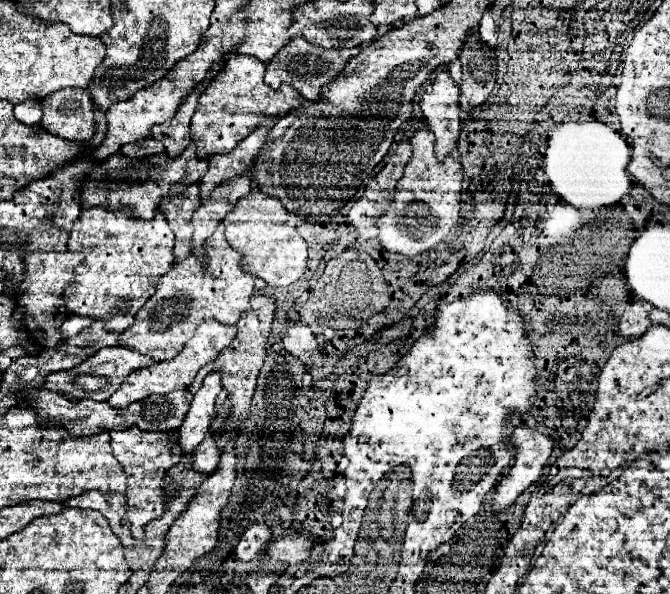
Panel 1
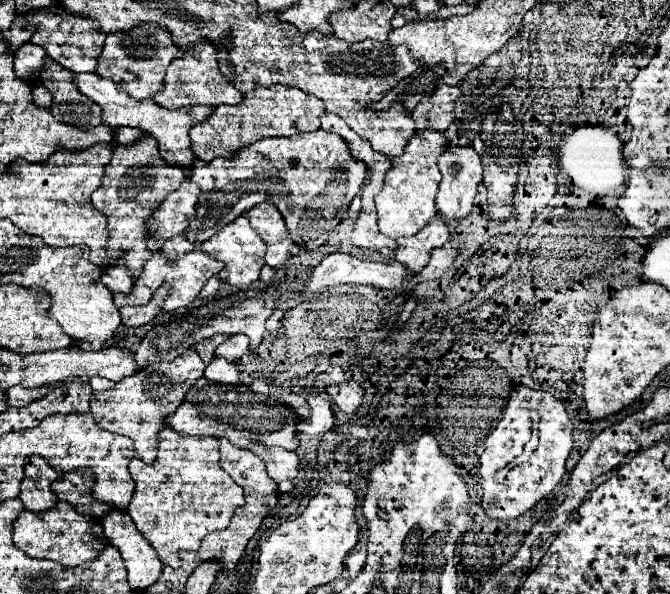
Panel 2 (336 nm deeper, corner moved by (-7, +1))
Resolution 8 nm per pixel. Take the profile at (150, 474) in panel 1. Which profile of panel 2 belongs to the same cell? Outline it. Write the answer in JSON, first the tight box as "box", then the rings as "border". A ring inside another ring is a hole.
{"box":[127,428,243,568],"border":[[[163,428],[159,432],[157,460],[153,464],[145,464],[141,458],[131,458],[129,474],[135,480],[137,488],[127,512],[139,532],[145,534],[145,538],[151,542],[161,562],[169,564],[171,568],[181,566],[181,560],[177,556],[179,550],[199,550],[203,536],[213,530],[227,528],[235,508],[243,506],[243,488],[235,484],[231,476],[227,476],[219,466],[219,442],[213,436],[181,436],[171,428]]]}

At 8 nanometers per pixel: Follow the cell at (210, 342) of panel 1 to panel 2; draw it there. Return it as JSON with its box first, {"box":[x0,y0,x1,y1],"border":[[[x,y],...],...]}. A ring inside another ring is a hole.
{"box":[90,348,205,462],"border":[[[189,348],[173,362],[151,364],[145,370],[123,378],[115,384],[115,388],[93,394],[90,401],[91,414],[103,430],[129,436],[135,444],[137,456],[143,458],[143,462],[153,462],[157,454],[157,432],[165,426],[163,418],[175,412],[179,402],[183,402],[185,392],[203,376],[203,370],[205,364],[197,350]]]}

